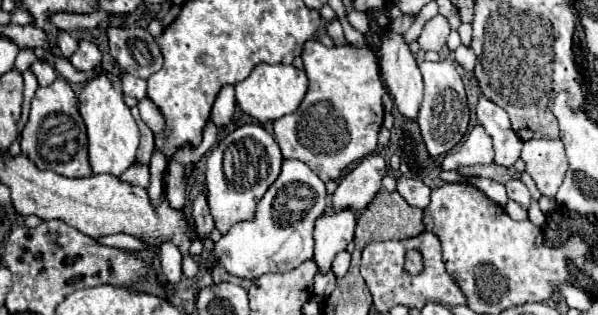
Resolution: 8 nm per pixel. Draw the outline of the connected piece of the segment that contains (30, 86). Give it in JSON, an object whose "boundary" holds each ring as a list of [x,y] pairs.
{"boundary":[[[28,69],[28,71],[24,73],[24,105],[22,105],[24,115],[22,115],[22,123],[26,121],[26,115],[28,115],[28,111],[30,111],[30,99],[34,97],[36,89],[38,89],[38,79],[36,79],[36,75]]]}

